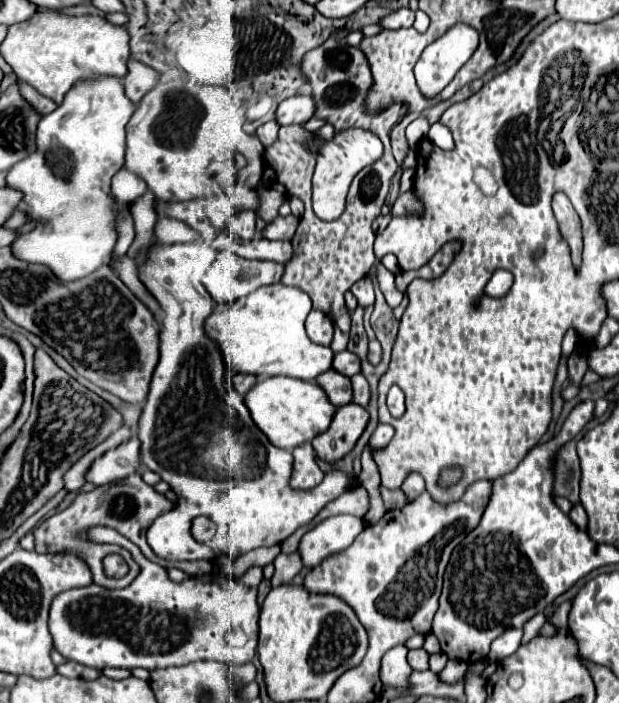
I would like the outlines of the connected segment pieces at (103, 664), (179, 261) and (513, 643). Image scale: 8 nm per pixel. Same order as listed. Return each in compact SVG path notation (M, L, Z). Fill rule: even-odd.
M94 526L84 532L84 538L96 544L122 544L132 552L134 560L142 568L138 578L124 590L108 590L96 584L72 588L58 594L50 606L50 634L54 648L70 660L98 670L104 668L168 668L184 666L196 660L218 660L226 664L246 664L256 654L258 642L258 604L256 590L242 586L238 578L220 576L194 576L182 582L172 582L166 570L144 558L140 548L128 538L106 526Z
M186 242L186 244L172 244L172 246L158 246L158 244L154 244L154 248L150 248L150 256L146 256L146 264L138 264L138 270L140 270L140 276L142 276L142 282L146 284L146 288L150 288L150 292L154 292L154 298L160 302L160 306L162 306L162 310L164 310L164 322L162 322L162 332L160 332L160 360L158 360L158 366L156 366L156 370L154 370L154 376L152 376L152 382L150 382L150 398L146 398L146 406L144 406L144 412L142 412L142 416L140 416L140 432L138 432L138 438L140 438L140 442L142 442L142 462L152 470L152 472L156 472L164 482L168 482L170 484L170 488L178 494L178 502L174 504L174 508L170 510L170 512L164 512L164 514L160 514L154 522L152 522L152 526L148 528L148 534L146 534L146 538L148 538L148 544L150 544L150 548L160 556L160 558L166 558L166 560L212 560L216 554L230 554L232 558L238 558L238 556L242 556L242 554L246 554L246 552L250 552L250 550L254 550L254 548L258 548L258 546L276 546L276 544L282 544L290 534L294 534L300 526L306 526L322 508L324 508L324 504L328 504L330 500L334 500L334 498L338 498L350 484L354 484L356 482L356 476L350 476L350 474L346 474L346 472L342 472L342 470L330 470L330 472L326 472L324 474L324 480L318 484L318 486L314 486L314 488L310 488L310 490L292 490L292 486L290 486L290 474L292 474L292 464L294 464L294 458L292 458L292 452L290 450L280 450L280 448L276 448L276 446L272 446L270 448L270 464L266 464L266 460L262 460L262 452L266 450L266 448L254 448L254 444L252 444L252 438L262 438L264 434L262 432L258 432L258 428L256 426L250 426L250 412L246 410L246 406L244 406L244 400L240 398L238 402L232 402L232 400L228 400L228 392L226 392L226 384L222 384L222 380L226 380L226 366L224 366L224 360L222 360L222 354L218 354L218 344L214 344L208 336L204 336L204 320L206 320L206 316L210 316L210 312L212 312L212 306L214 306L214 302L212 302L212 298L208 298L194 282L192 282L192 242ZM196 516L206 516L206 518L210 518L212 522L216 522L218 524L218 532L216 532L216 536L214 536L214 540L212 542L208 542L208 544L200 544L200 542L196 542L194 538L192 538L192 534L190 534L190 524L192 524L192 520L196 518Z
M506 630L502 636L498 636L494 642L492 642L492 648L490 648L490 654L488 654L488 660L492 662L500 662L504 660L506 656L514 654L520 646L520 640L522 640L522 630Z

